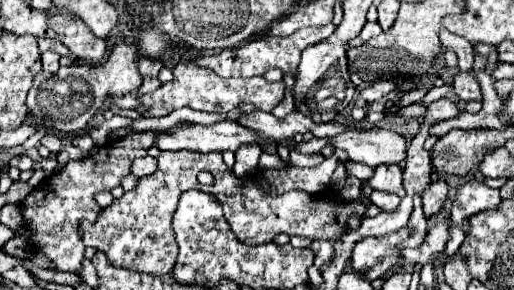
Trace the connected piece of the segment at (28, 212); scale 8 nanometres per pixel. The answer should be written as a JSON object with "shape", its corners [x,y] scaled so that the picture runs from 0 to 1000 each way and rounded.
{"shape":[[[261,459],[245,479],[210,486],[191,528],[167,555],[132,555],[132,569],[74,638],[43,700],[43,748],[66,776],[62,838],[74,866],[89,872],[117,934],[152,934],[163,893],[163,838],[152,810],[160,755],[183,762],[195,734],[195,707],[183,693],[183,666],[214,659],[233,638],[233,617],[253,597],[261,541],[280,541],[284,514],[300,500],[300,459]]]}

